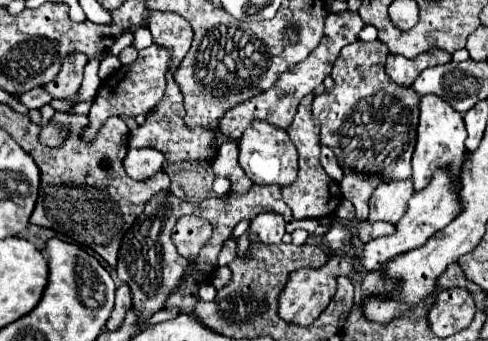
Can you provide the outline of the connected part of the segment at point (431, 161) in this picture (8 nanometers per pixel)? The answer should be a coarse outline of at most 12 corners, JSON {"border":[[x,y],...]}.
{"border":[[438,95],[420,99],[414,191],[440,163],[464,163],[462,113]]}

